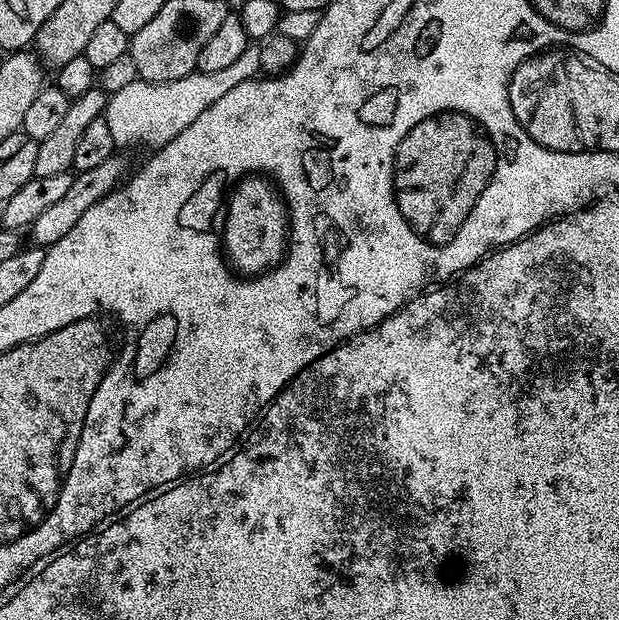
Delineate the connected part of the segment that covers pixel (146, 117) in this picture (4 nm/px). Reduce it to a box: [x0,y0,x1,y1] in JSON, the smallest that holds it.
[105,55,257,151]

